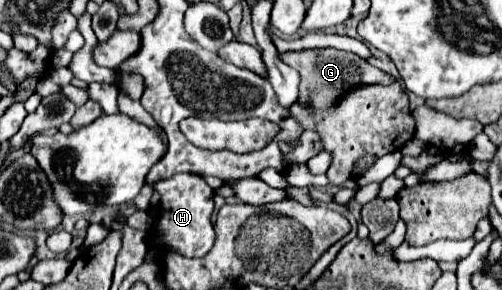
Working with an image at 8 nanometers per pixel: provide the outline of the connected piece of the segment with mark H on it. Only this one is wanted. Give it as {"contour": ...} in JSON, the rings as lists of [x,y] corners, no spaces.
{"contour":[[[174,174],[168,180],[156,182],[154,190],[160,194],[158,228],[166,234],[166,242],[184,256],[206,256],[214,246],[214,228],[208,224],[214,210],[214,190],[204,178],[194,174]]]}

